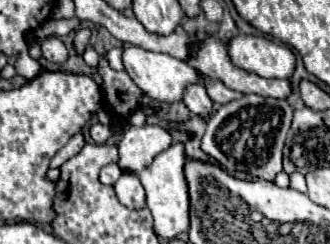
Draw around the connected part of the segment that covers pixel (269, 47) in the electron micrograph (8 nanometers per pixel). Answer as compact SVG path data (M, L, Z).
M250 35L234 37L228 43L228 55L236 67L272 79L288 79L296 63L294 53L286 45Z

